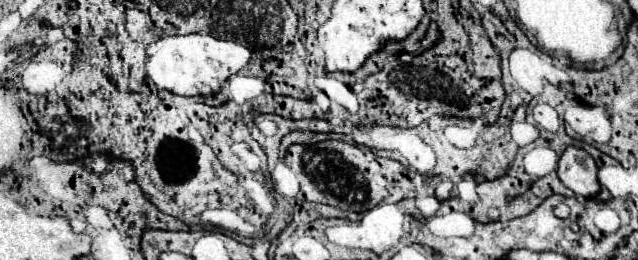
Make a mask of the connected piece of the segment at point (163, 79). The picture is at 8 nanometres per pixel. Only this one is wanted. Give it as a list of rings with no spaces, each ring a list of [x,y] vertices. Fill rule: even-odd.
[[[175,35],[157,41],[147,59],[147,75],[151,81],[165,91],[183,97],[209,97],[219,93],[221,83],[227,81],[233,73],[239,73],[251,59],[251,51],[233,41],[219,41],[211,35]]]

